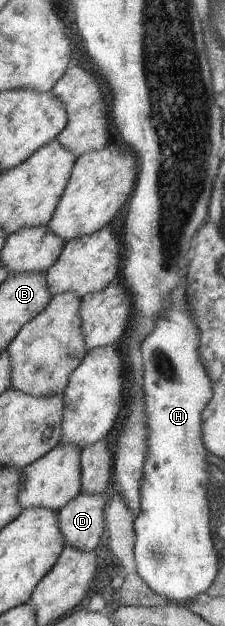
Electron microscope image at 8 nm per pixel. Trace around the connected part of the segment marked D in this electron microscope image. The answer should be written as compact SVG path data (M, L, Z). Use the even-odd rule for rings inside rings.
M81 493L57 514L64 534L64 546L83 552L93 552L105 528L103 518L105 498L102 494Z

